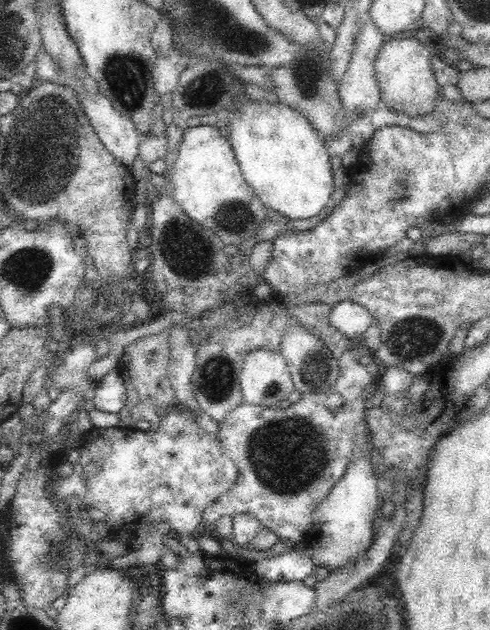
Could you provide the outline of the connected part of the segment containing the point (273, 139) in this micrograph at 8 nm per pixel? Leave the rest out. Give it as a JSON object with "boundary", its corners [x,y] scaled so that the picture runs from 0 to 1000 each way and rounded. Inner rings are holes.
{"boundary":[[[508,160],[476,179],[476,189],[465,194],[463,202],[461,211],[471,211],[467,222],[498,287],[553,340],[567,341],[578,349],[635,348],[663,332],[684,300],[680,267],[659,217],[622,184],[565,160]]]}

